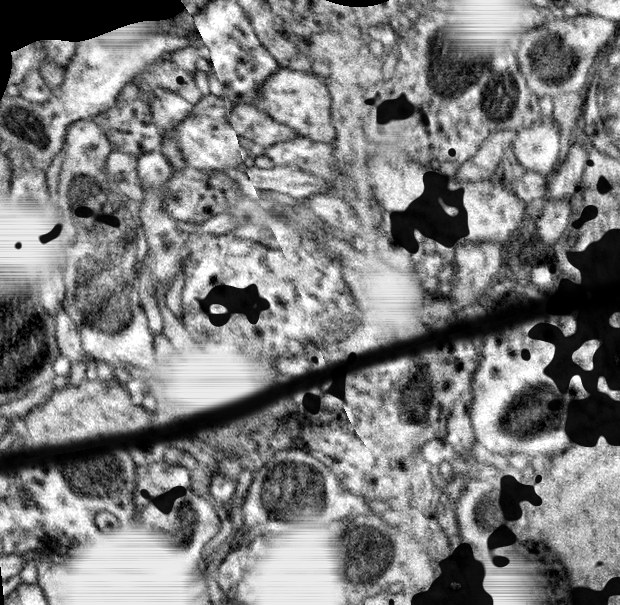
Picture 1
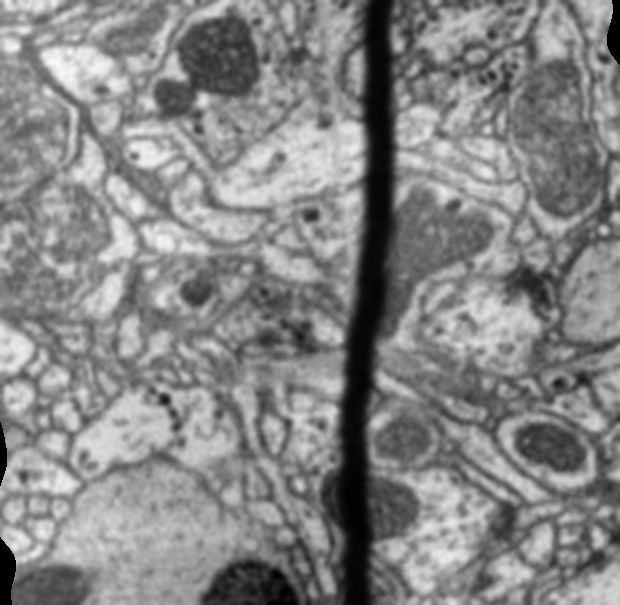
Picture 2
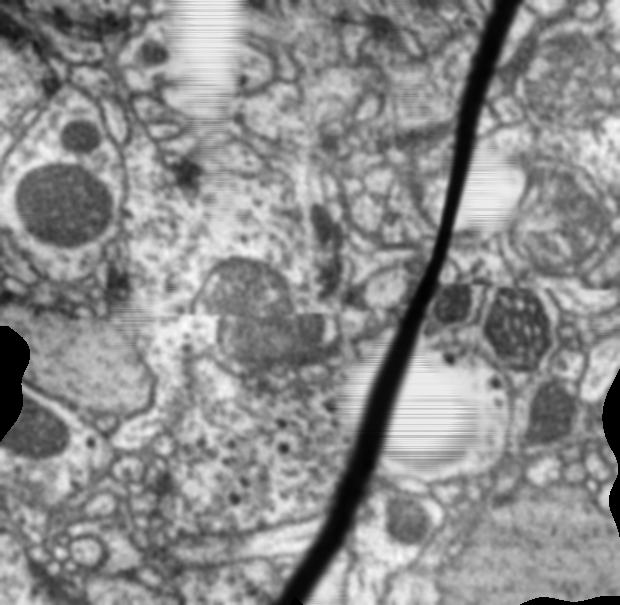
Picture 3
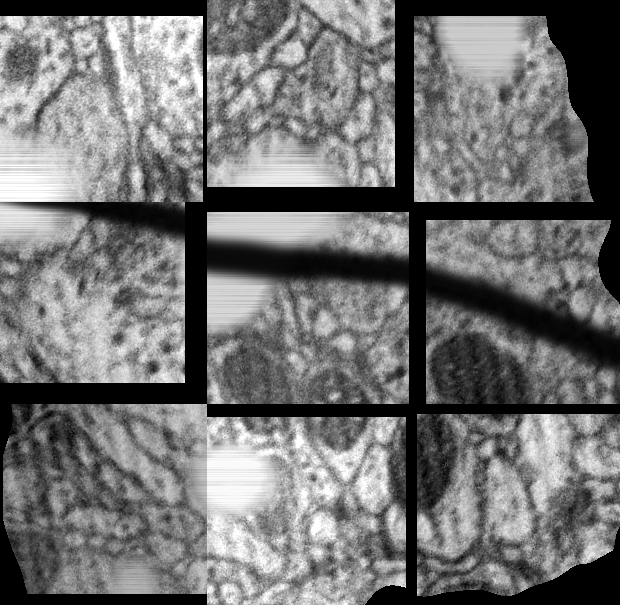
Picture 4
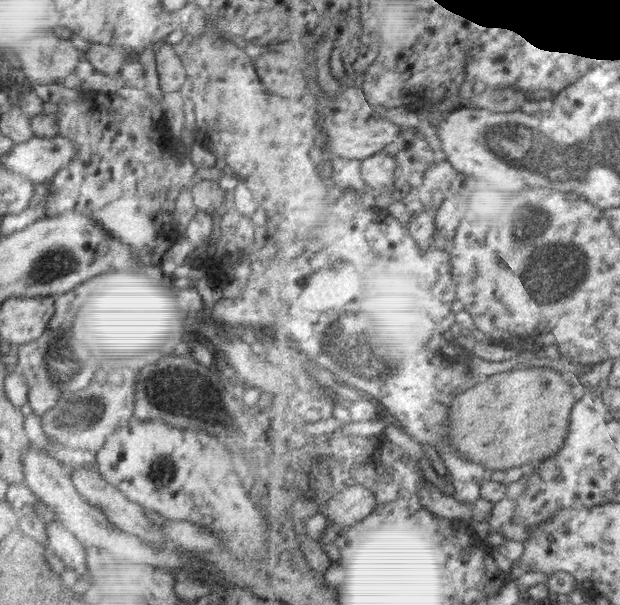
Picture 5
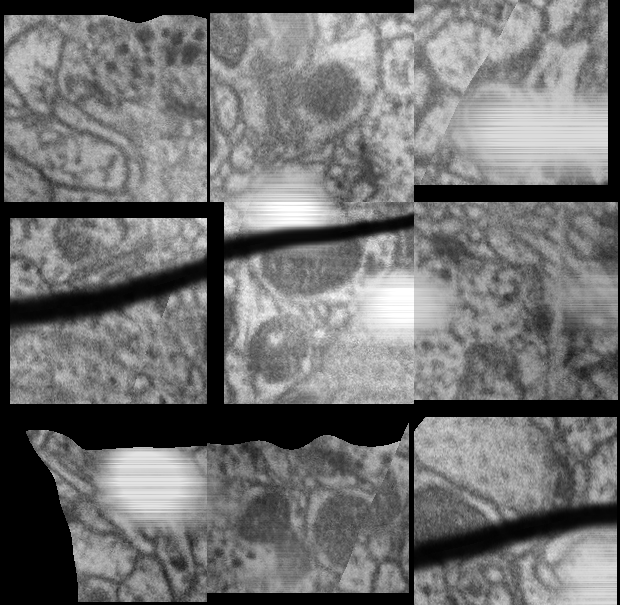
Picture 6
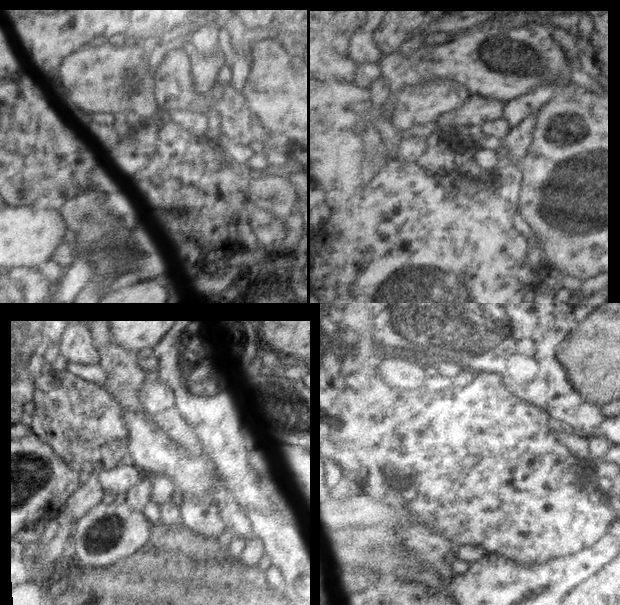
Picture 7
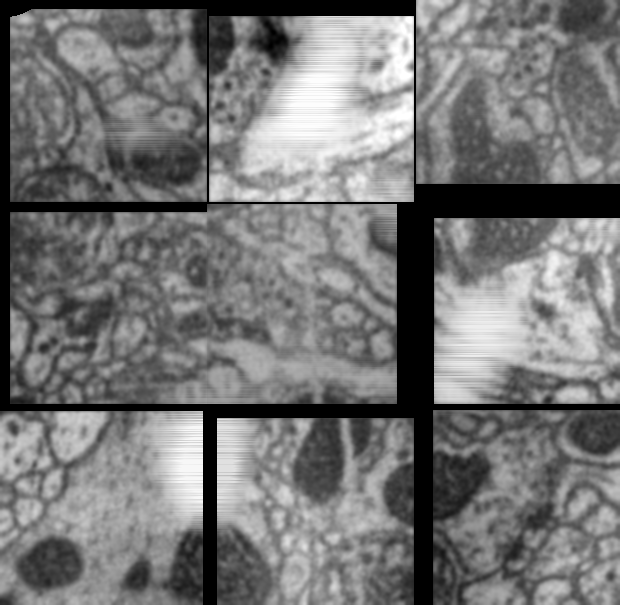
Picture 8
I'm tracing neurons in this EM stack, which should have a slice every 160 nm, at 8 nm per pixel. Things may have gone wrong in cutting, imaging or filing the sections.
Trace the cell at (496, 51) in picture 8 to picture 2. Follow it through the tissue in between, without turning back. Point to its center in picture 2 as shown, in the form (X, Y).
(412, 128)

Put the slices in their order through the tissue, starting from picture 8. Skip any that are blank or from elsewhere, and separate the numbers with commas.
8, 2, 1, 6, 3, 7, 5, 4

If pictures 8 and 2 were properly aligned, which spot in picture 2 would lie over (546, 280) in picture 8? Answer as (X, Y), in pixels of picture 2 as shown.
(494, 287)

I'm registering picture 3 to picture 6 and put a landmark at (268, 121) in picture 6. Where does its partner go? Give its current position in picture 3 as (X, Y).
(4, 228)

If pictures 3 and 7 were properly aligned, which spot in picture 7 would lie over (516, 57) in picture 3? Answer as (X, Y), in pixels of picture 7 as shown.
(85, 107)

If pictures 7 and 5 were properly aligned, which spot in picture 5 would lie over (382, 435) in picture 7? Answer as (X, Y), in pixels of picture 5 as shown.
(290, 459)

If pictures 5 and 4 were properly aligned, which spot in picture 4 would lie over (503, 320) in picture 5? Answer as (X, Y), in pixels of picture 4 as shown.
(178, 96)

